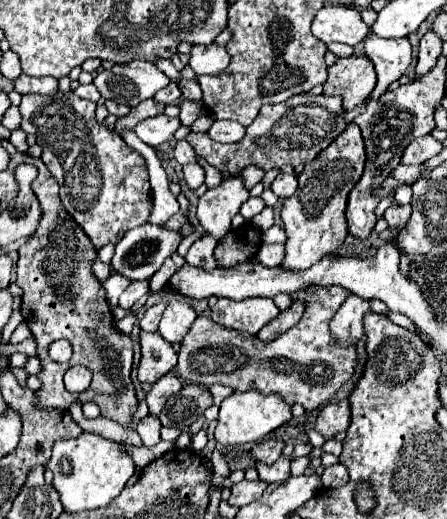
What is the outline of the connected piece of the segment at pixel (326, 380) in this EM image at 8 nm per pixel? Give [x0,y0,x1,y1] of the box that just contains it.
[175,286,357,410]

